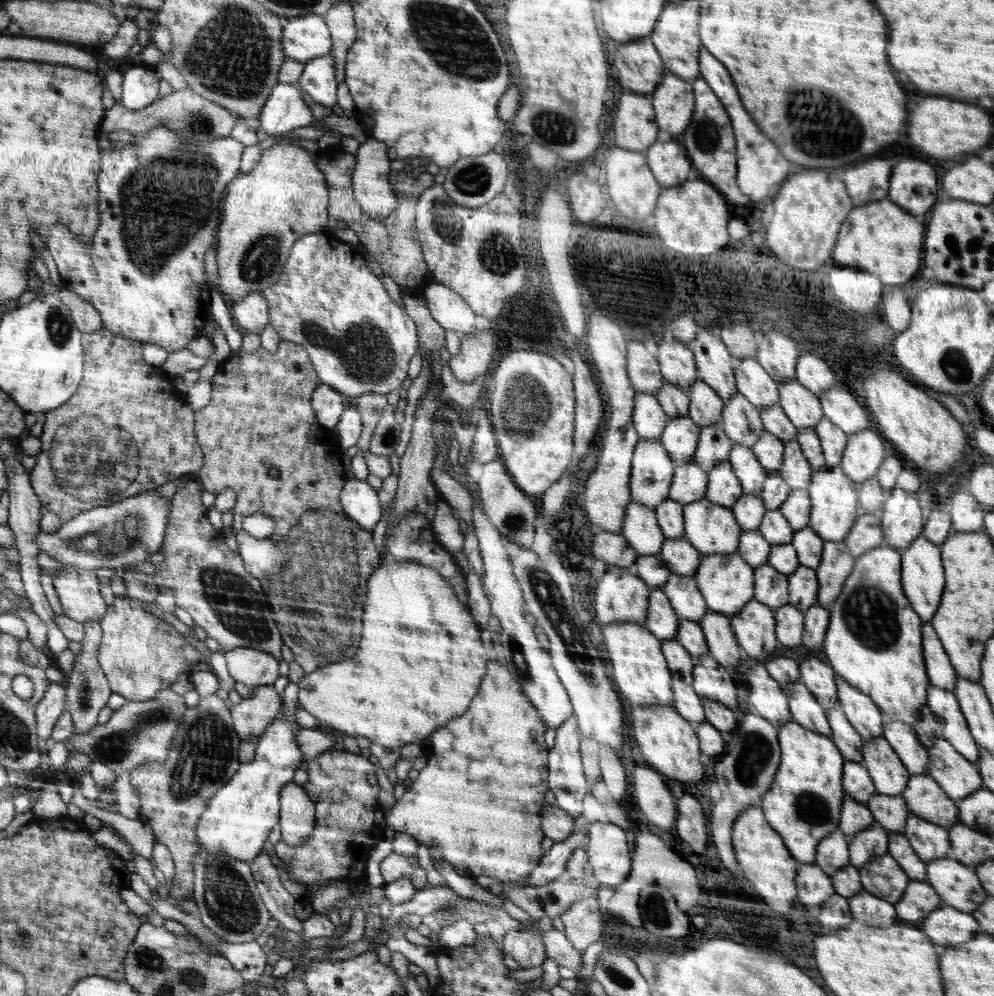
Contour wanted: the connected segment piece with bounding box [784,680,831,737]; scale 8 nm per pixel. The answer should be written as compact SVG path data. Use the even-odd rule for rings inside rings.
M800 680L790 683L784 691L793 721L812 732L831 737L825 708Z

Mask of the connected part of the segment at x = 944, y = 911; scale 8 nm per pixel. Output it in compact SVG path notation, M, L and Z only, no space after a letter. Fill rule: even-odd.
M944 906L934 909L922 920L922 932L930 938L930 942L940 946L956 946L966 940L972 940L978 921L974 920L971 913L958 912L956 908Z

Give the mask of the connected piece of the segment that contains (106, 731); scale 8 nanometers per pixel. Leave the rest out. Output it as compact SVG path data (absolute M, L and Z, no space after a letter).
M169 688L158 692L152 699L128 701L115 710L112 717L103 726L97 725L86 735L74 735L65 742L67 749L86 754L91 762L102 762L116 773L134 770L149 760L162 762L168 756L172 737L182 723L186 712L185 698Z

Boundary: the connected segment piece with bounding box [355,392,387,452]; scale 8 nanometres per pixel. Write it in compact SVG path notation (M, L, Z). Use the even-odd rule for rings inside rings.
M372 392L358 396L356 404L358 404L357 409L360 411L362 420L364 420L364 425L361 437L355 445L360 452L366 452L369 451L371 436L374 434L375 426L387 405L387 399L385 394Z

